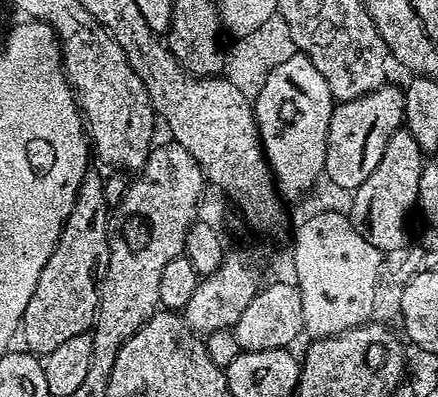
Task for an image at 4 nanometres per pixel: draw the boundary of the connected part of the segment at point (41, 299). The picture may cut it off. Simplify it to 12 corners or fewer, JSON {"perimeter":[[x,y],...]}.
{"perimeter":[[87,171],[20,337],[45,355],[91,332],[108,271],[103,174]]}

